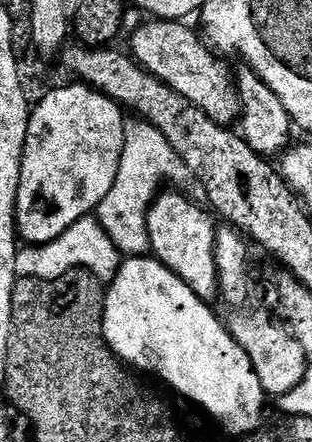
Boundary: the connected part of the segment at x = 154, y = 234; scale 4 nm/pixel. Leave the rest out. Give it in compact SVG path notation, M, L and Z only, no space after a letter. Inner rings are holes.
M160 193L148 208L150 253L165 263L178 278L185 280L195 295L211 300L211 297L216 297L219 288L219 273L215 263L216 219L206 209L203 211L201 207L194 206L185 195L165 193Z

